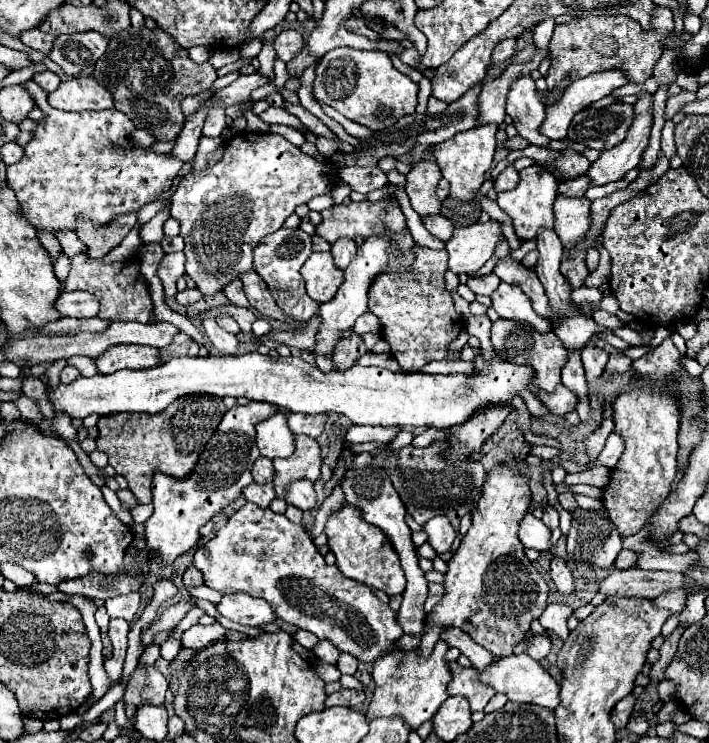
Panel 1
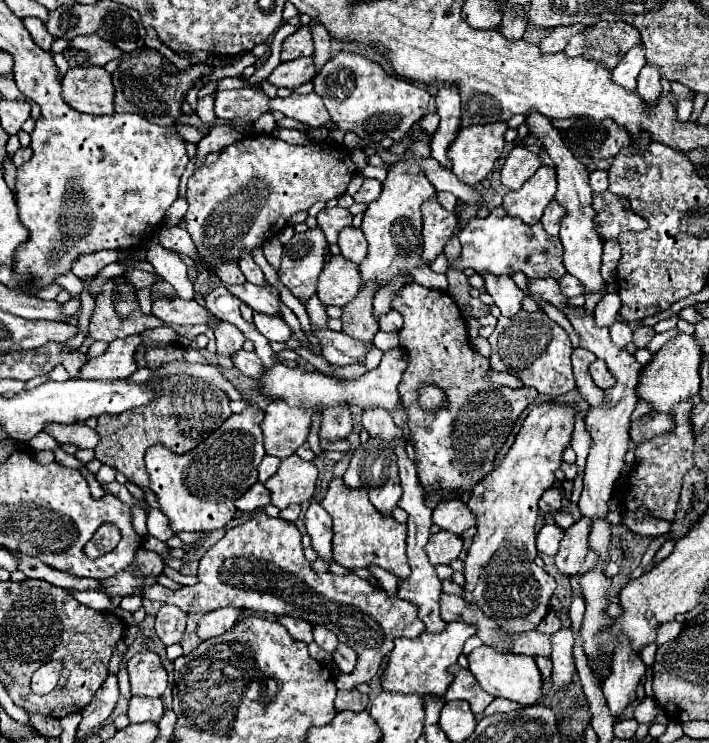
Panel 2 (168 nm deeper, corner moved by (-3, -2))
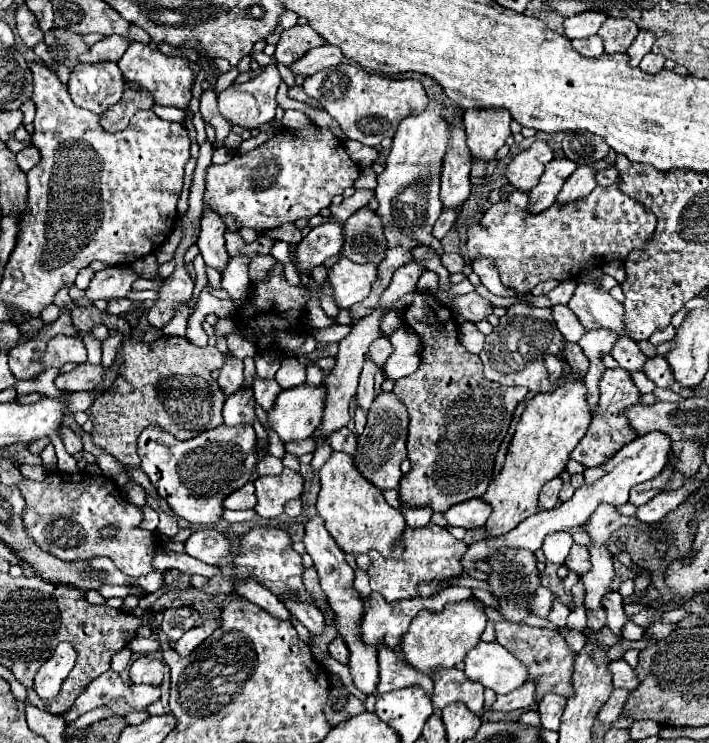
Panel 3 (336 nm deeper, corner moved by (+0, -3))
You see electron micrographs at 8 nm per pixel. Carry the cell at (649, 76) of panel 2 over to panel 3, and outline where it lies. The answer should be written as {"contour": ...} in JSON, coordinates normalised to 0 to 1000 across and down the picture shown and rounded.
{"contour":[[[917,70],[917,73],[911,73],[911,75],[906,78],[906,83],[903,83],[903,92],[906,92],[908,97],[925,100],[925,97],[931,97],[931,94],[934,94],[934,89],[937,89],[937,81],[939,81],[937,75]]]}

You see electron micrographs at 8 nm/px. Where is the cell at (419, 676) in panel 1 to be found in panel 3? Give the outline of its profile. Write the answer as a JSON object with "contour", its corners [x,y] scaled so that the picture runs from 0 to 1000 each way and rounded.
{"contour":[[[652,808],[640,813],[629,813],[623,824],[592,824],[581,840],[575,853],[567,861],[567,878],[578,896],[590,899],[592,904],[609,910],[612,899],[626,896],[638,899],[640,894],[652,891],[660,872],[671,869],[677,864],[677,853],[685,845],[685,824],[683,816],[671,808]]]}

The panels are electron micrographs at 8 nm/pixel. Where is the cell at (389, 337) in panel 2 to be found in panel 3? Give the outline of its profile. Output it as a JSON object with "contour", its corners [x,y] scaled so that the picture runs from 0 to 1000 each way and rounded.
{"contour":[[[547,417],[539,428],[542,428],[542,431],[536,433],[536,441],[539,441],[542,452],[550,452],[550,450],[567,436],[567,431],[559,425],[559,420],[550,420],[550,417]]]}

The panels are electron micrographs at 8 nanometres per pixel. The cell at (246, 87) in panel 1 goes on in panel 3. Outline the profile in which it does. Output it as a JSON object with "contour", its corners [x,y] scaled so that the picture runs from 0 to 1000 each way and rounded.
{"contour":[[[457,59],[451,65],[440,65],[429,78],[423,78],[417,86],[412,86],[409,92],[415,94],[415,100],[429,100],[429,102],[440,102],[451,94],[460,92],[471,92],[477,86],[482,86],[488,78],[482,73],[482,67],[477,62],[468,59]]]}

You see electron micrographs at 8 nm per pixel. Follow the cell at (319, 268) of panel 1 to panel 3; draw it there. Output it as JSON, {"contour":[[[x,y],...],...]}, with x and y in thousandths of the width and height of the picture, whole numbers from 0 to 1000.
{"contour":[[[485,345],[463,363],[463,377],[471,385],[471,406],[477,415],[494,415],[522,396],[530,377],[530,355],[502,355]]]}

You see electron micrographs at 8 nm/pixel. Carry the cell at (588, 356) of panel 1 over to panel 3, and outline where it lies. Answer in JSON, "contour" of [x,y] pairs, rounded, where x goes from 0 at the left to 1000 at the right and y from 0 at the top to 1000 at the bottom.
{"contour":[[[869,495],[869,498],[855,498],[846,509],[846,538],[843,546],[838,552],[835,560],[835,571],[827,581],[827,587],[815,595],[815,600],[807,608],[807,619],[818,622],[824,630],[838,630],[838,627],[849,627],[855,624],[855,619],[860,619],[880,598],[891,595],[897,590],[897,581],[891,579],[886,563],[880,560],[880,552],[903,544],[903,525],[897,522],[897,517],[891,514],[889,503],[880,501],[880,495]]]}

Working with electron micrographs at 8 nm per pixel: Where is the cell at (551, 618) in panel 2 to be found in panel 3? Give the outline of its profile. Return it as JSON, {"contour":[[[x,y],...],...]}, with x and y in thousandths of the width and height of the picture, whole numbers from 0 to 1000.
{"contour":[[[781,805],[781,810],[779,810],[779,824],[773,826],[773,834],[779,837],[779,840],[784,840],[784,843],[798,843],[798,832],[801,832],[801,826],[804,826],[804,818],[798,816],[798,813],[793,813],[787,805]]]}

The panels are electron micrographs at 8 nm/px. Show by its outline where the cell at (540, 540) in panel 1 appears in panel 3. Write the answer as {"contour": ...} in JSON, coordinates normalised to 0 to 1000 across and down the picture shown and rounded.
{"contour":[[[784,716],[779,721],[770,721],[770,727],[764,732],[764,743],[767,743],[770,754],[776,754],[781,759],[795,759],[807,732],[810,732],[810,727],[801,716]]]}

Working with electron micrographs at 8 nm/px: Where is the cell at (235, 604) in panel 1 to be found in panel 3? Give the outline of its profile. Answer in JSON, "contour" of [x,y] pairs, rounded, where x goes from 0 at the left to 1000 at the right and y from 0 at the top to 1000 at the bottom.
{"contour":[[[291,834],[285,843],[276,843],[271,848],[265,848],[254,861],[248,861],[245,867],[245,875],[254,880],[254,883],[265,883],[282,864],[288,864],[305,845],[307,845],[307,834]]]}

